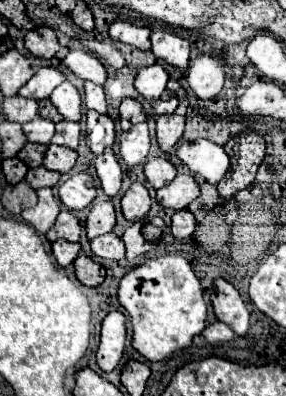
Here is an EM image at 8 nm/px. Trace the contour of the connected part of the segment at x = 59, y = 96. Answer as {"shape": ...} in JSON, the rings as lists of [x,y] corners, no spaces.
{"shape":[[[69,81],[61,83],[53,93],[51,93],[51,103],[57,107],[57,111],[63,115],[67,121],[79,121],[81,119],[81,95],[71,85]]]}

